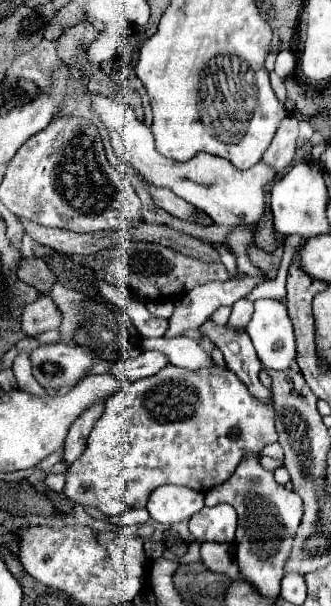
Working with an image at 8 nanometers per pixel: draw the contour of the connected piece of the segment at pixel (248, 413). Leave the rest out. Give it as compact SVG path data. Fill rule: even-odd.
M167 364L151 378L135 380L107 398L103 416L95 422L83 456L65 472L67 484L63 492L81 506L93 506L105 516L117 516L127 508L145 508L149 494L163 484L181 484L207 492L223 484L245 454L261 452L271 442L277 442L273 406L257 402L231 370L217 366L187 370Z

